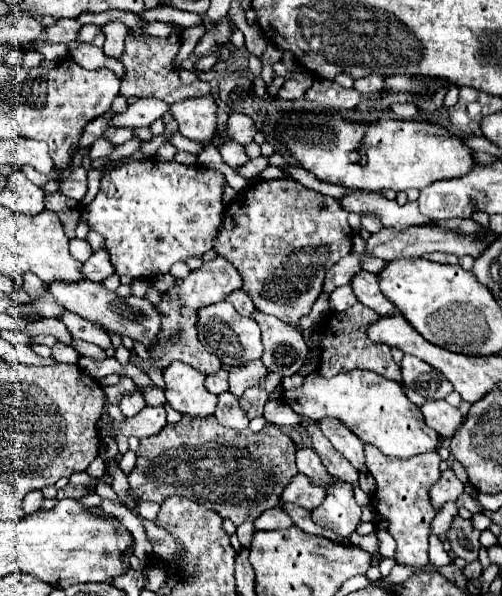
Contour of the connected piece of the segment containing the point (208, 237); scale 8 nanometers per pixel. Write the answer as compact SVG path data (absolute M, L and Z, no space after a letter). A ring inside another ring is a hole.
M125 159L101 177L101 189L87 207L87 223L109 241L109 257L117 275L155 279L157 275L169 273L173 263L185 261L187 257L201 257L213 247L213 235L217 235L217 223L221 223L221 213L225 209L221 203L223 187L225 177L215 169L185 167L175 161Z

